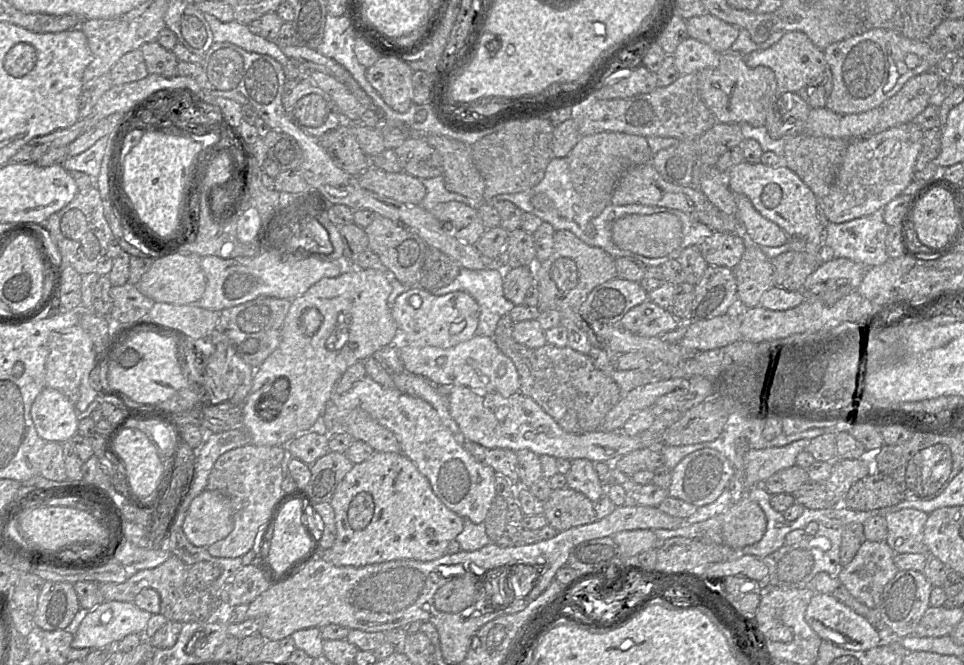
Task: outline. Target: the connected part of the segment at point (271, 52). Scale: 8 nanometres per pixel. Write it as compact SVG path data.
M204 13L203 15L210 25L214 42L229 42L247 52L268 55L281 64L286 77L285 66L288 58L276 41L266 40L260 35L253 34L247 25L235 19L231 22L221 22L211 14Z

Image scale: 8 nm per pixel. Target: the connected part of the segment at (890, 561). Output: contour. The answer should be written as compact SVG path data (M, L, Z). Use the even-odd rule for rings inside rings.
M865 540L850 563L835 574L849 593L870 609L878 609L881 594L887 583L899 571L894 563L895 552L886 542Z

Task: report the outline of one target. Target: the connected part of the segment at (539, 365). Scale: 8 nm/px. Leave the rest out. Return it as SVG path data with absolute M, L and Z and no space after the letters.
M502 316L496 326L493 339L501 352L515 365L519 375L519 393L534 400L554 421L568 433L590 433L600 428L606 414L621 399L621 391L612 378L598 370L588 355L570 347L558 348L546 343L536 349L517 343L512 337L514 322L510 316Z

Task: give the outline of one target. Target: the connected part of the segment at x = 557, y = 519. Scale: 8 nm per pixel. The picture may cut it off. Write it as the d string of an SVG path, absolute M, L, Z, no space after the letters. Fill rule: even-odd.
M569 487L552 490L544 503L544 516L548 525L558 532L598 520L594 503L584 494Z

